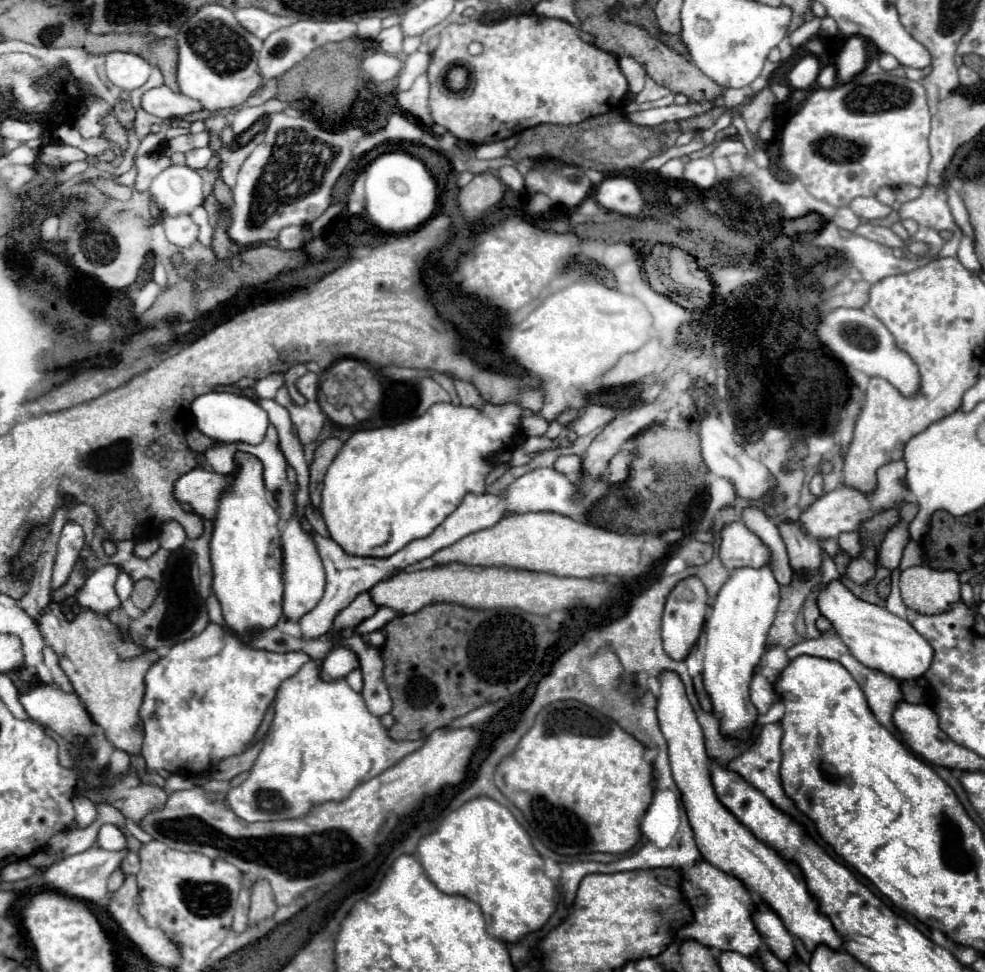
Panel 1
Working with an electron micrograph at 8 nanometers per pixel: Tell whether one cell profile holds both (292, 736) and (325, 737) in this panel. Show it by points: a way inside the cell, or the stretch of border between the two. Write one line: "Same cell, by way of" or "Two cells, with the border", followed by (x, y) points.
Same cell, by way of (329, 727)

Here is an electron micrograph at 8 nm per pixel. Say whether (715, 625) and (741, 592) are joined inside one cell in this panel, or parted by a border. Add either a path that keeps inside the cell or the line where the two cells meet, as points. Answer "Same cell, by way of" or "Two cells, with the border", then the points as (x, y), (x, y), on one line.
Same cell, by way of (728, 602)

